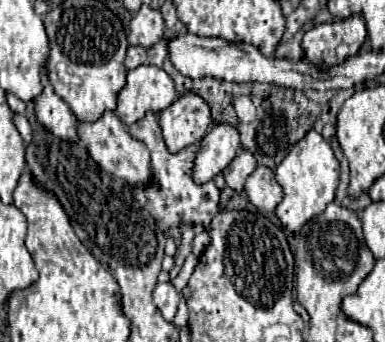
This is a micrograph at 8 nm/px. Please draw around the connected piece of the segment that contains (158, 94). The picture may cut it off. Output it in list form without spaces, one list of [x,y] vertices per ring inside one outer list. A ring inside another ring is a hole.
[[[139,65],[127,71],[127,83],[117,95],[115,113],[125,125],[133,125],[147,111],[159,113],[177,99],[173,79],[157,65]]]

